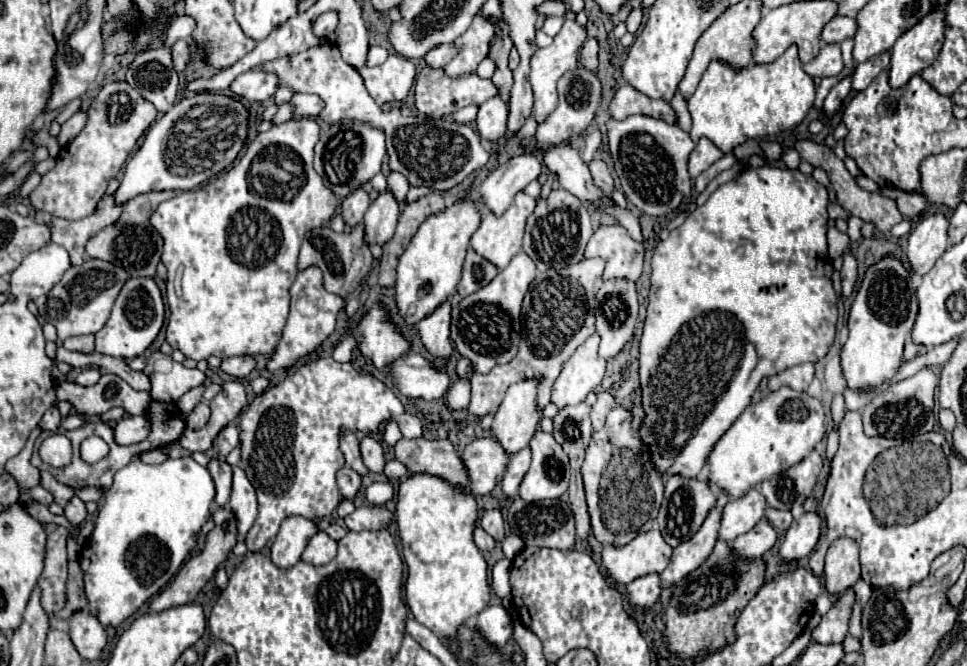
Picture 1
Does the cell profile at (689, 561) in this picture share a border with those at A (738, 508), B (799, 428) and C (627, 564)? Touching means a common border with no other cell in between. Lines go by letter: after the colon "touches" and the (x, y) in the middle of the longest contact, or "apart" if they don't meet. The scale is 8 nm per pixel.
A: touches (721, 517)
B: touches (724, 492)
C: touches (668, 562)

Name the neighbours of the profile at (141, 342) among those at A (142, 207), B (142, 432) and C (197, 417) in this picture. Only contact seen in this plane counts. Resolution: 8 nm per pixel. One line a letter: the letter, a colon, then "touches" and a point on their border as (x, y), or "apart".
A: touches (140, 275)
B: apart
C: apart

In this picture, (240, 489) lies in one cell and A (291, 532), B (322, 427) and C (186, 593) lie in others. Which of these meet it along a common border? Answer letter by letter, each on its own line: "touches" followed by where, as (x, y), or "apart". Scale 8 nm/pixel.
A: apart
B: touches (255, 496)
C: touches (236, 519)

